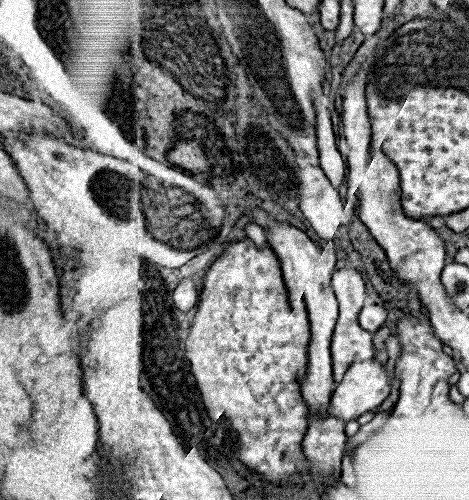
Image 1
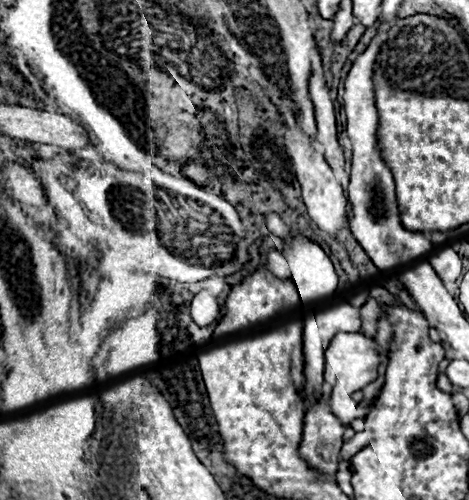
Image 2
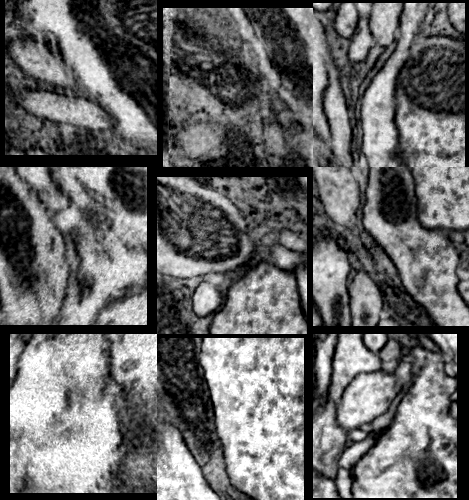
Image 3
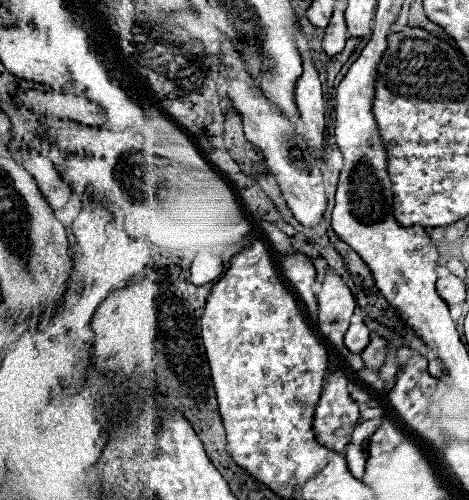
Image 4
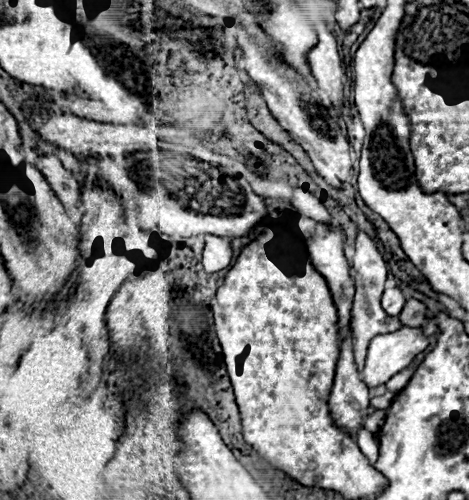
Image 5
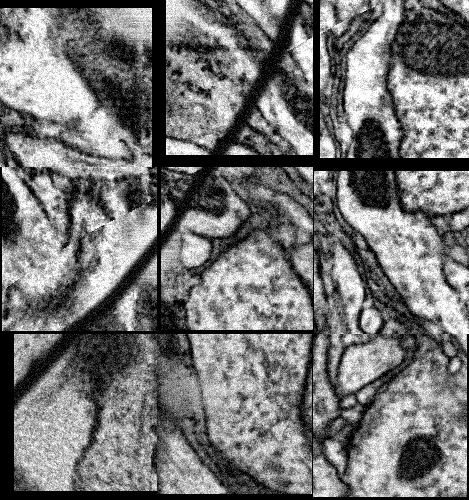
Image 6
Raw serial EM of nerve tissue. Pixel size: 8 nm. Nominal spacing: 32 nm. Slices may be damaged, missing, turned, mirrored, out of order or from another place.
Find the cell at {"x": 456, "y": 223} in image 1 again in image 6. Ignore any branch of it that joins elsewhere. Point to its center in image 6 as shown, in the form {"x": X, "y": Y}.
{"x": 460, "y": 222}

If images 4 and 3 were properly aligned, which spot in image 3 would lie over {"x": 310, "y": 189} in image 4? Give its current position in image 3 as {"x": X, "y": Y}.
{"x": 341, "y": 185}

